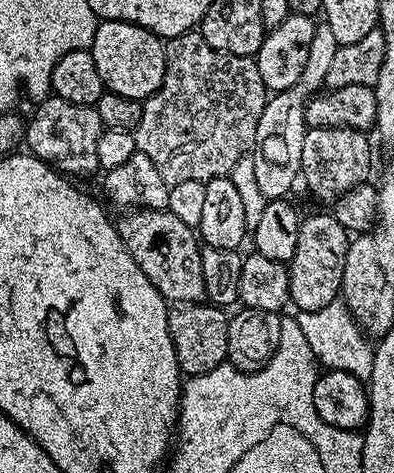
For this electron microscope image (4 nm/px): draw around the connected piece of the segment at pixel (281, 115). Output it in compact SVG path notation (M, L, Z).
M324 22L317 24L315 38L311 38L311 50L307 53L307 63L299 82L285 92L274 92L266 99L263 114L259 114L259 130L255 130L255 142L251 153L253 160L253 180L266 201L288 197L293 183L301 176L300 158L303 156L305 136L305 104L310 96L318 95L325 88L327 73L331 67L338 44L331 26Z

